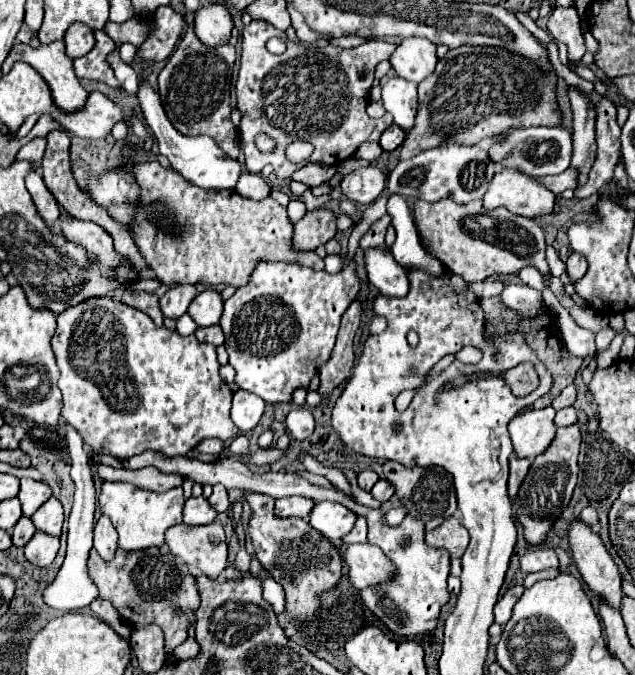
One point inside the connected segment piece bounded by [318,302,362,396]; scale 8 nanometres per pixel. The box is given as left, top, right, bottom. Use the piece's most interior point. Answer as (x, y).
(342, 358)

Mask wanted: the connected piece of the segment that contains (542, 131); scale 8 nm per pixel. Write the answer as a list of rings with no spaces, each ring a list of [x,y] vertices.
[[[558,126],[558,128],[520,128],[512,130],[504,140],[494,142],[488,150],[488,156],[492,162],[500,164],[502,168],[516,168],[532,178],[538,178],[542,174],[560,174],[570,166],[572,158],[572,138],[570,134]]]

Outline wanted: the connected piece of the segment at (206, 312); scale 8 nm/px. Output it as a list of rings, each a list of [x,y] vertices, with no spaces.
[[[204,290],[196,296],[196,300],[190,304],[188,314],[198,326],[214,326],[220,322],[224,310],[224,302],[218,290]]]

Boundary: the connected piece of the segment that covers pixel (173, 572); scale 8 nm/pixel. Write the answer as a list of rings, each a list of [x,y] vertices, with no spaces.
[[[166,544],[134,552],[118,548],[112,560],[102,560],[98,552],[92,550],[88,560],[88,572],[100,590],[100,598],[112,602],[126,626],[160,626],[164,632],[164,646],[168,652],[172,652],[178,644],[182,644],[188,638],[188,628],[194,626],[194,612],[200,606],[196,574],[192,574],[182,560],[172,556]]]

